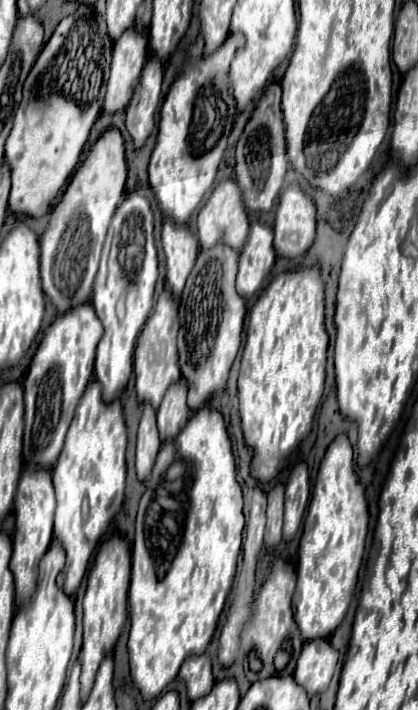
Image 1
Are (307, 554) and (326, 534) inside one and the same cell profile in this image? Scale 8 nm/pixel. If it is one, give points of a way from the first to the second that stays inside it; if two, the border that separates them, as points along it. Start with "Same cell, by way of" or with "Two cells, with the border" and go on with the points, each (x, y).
Same cell, by way of (318, 546)

